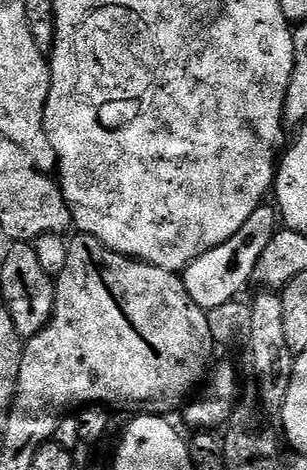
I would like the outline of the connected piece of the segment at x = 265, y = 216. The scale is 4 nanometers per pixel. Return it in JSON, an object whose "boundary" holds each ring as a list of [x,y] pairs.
{"boundary":[[[262,203],[243,227],[225,242],[219,243],[213,250],[207,250],[199,255],[183,270],[183,280],[187,287],[187,295],[197,306],[206,311],[220,307],[228,301],[236,301],[242,296],[245,284],[253,281],[253,272],[259,263],[259,255],[267,243],[277,233],[279,214],[272,204]]]}

